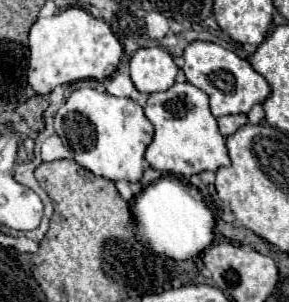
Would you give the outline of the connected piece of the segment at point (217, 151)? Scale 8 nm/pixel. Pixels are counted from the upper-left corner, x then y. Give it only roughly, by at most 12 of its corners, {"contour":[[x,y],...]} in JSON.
{"contour":[[151,94],[151,168],[191,178],[231,164],[209,96]]}

